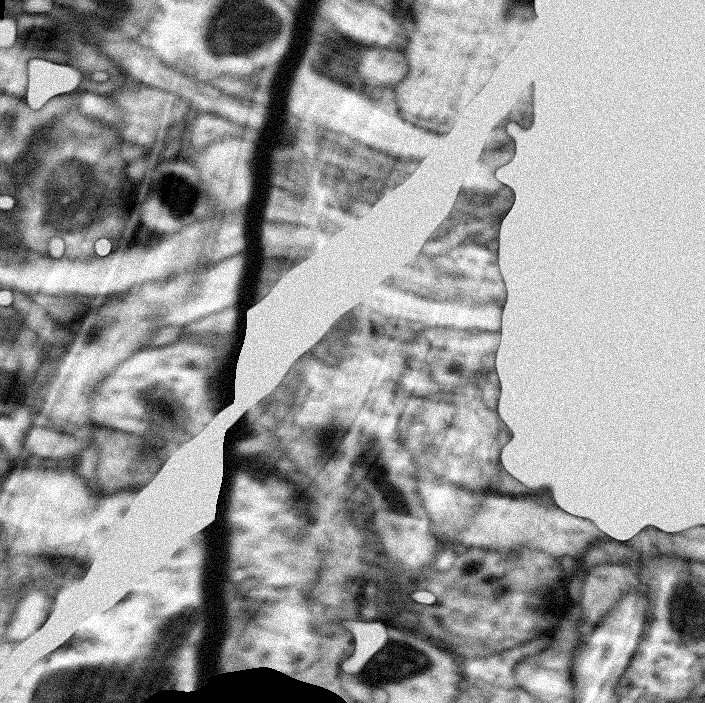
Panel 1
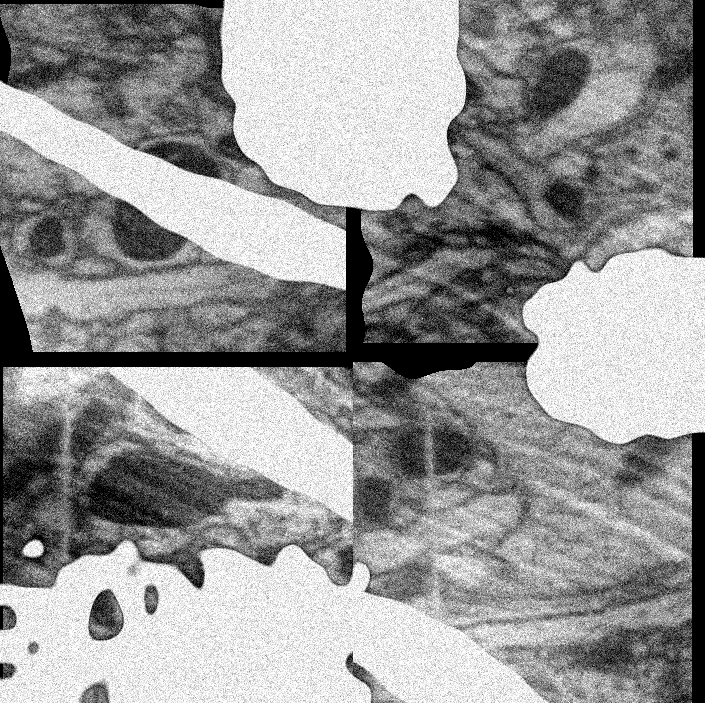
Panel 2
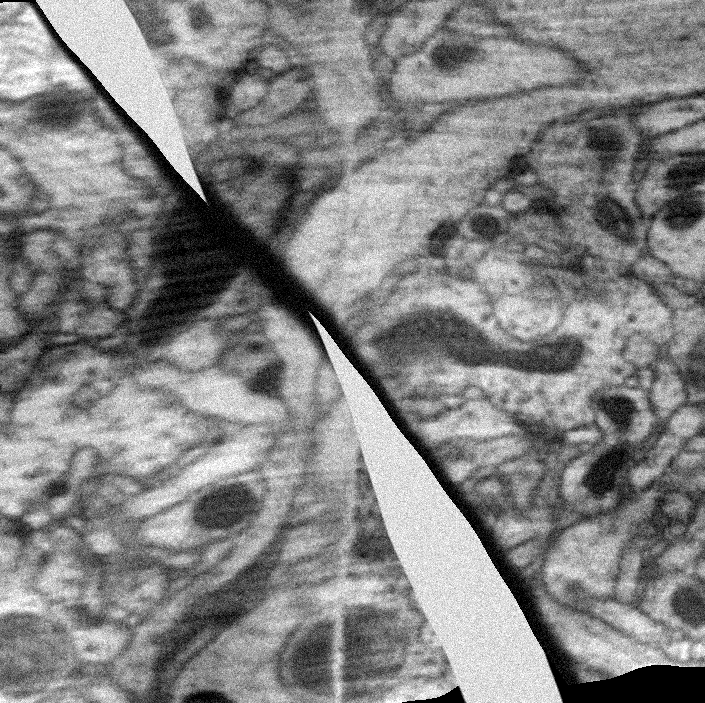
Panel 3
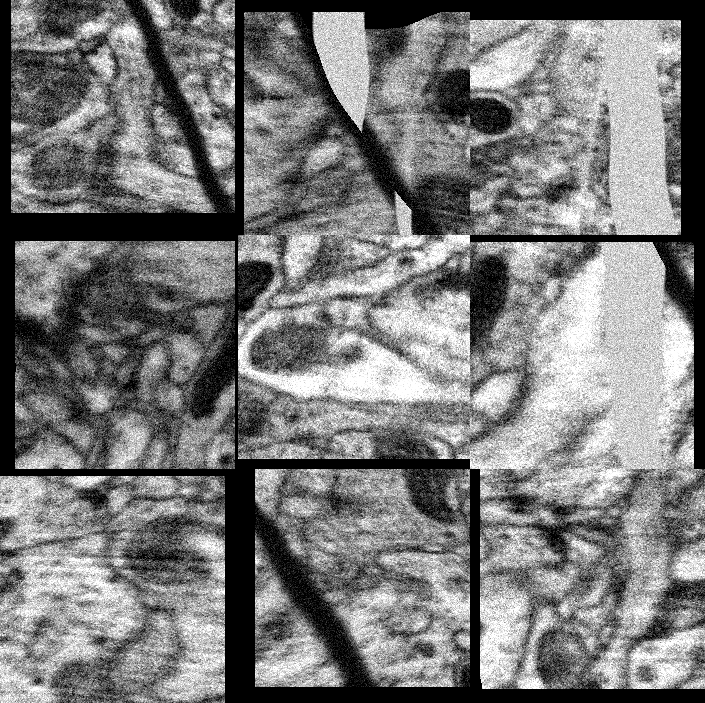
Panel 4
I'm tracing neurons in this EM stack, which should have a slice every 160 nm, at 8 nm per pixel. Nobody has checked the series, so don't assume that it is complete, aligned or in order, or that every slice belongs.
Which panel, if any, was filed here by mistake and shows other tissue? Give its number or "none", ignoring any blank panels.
none

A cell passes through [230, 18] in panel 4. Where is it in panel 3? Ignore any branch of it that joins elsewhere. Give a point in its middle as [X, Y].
[670, 394]

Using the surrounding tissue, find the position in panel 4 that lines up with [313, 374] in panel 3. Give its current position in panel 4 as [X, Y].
[562, 459]

